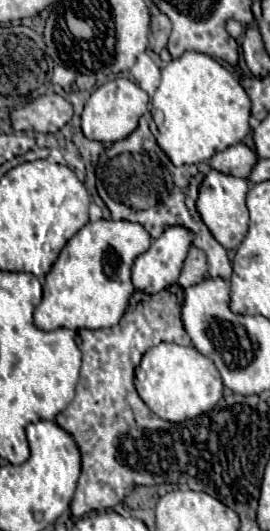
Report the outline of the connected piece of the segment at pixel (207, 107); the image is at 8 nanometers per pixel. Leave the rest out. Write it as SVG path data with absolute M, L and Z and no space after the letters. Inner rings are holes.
M185 52L181 58L171 60L161 70L161 84L151 100L151 114L157 126L157 144L163 152L171 158L175 166L183 164L199 164L209 160L213 154L239 144L249 134L249 116L251 116L251 102L241 84L233 78L233 74L223 68L211 56L199 52Z

